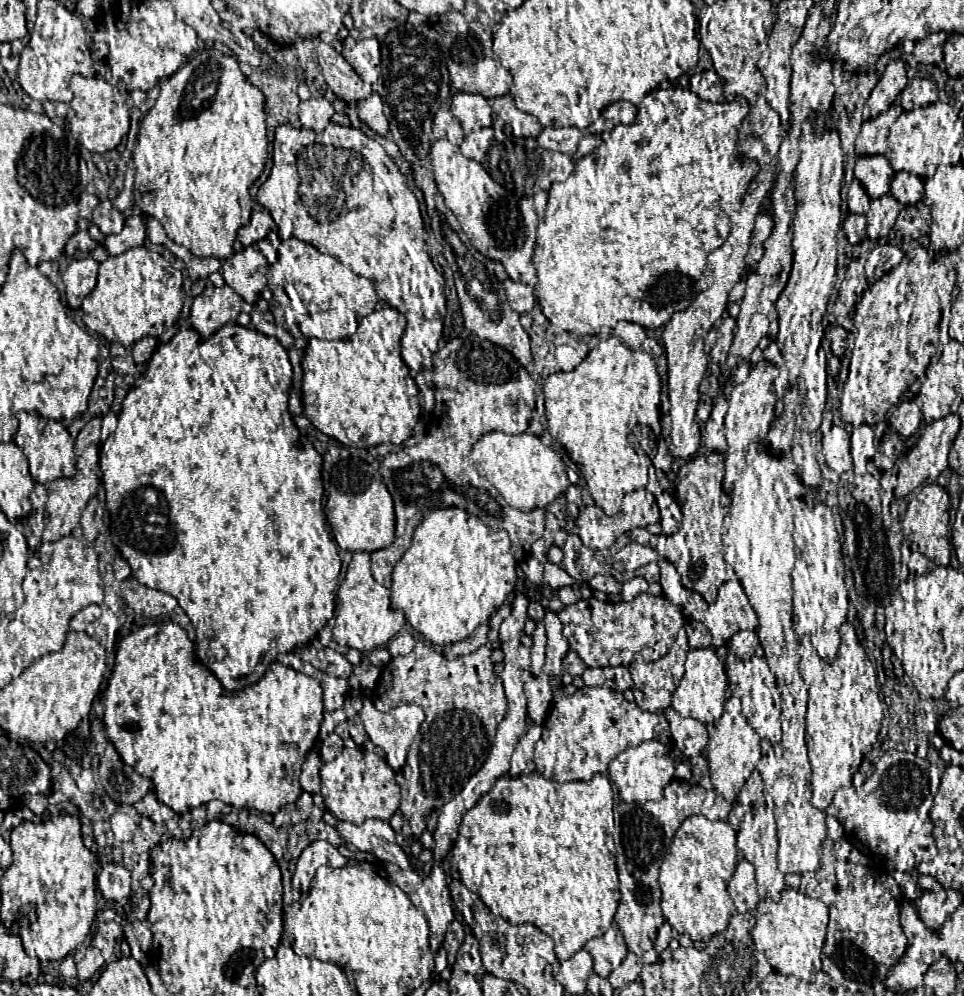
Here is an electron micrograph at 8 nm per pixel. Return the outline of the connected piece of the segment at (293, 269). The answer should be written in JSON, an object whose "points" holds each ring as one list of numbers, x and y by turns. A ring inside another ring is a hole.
{"points":[[287,238,279,244,277,262,271,264,265,278,273,293,269,308,273,320,295,339,343,340,357,332,359,320,371,314,377,304,371,280,353,274,333,256,319,252,315,246,297,238]]}

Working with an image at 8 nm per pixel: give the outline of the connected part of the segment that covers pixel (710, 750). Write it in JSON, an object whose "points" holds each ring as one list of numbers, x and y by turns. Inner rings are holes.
{"points":[[729,698,725,702,725,710,721,720,717,722,717,728,713,736,709,738,709,744,705,748,705,758,707,758,707,770,709,770,709,780,719,796,723,796,727,802,735,802,743,782,751,774,755,762,761,758,759,750,761,738,747,726,747,722,741,716,741,702,737,698]]}

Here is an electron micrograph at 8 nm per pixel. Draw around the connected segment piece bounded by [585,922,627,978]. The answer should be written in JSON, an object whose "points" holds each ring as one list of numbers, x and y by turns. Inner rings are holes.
{"points":[[615,922,609,926,609,930,603,936,589,940,585,944,585,950,593,958,595,974,603,976,603,978,607,978,611,974,611,970,617,968,627,956,627,946,625,946,623,934,619,932]]}

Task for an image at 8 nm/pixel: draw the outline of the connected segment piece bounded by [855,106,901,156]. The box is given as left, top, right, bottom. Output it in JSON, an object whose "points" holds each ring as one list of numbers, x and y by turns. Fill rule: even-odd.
{"points":[[891,106,889,110,881,112,879,116,865,120,863,128,861,128,861,134,857,138,857,144,855,144,855,152,859,156,883,154,889,128,893,126,893,122,897,120,899,114,901,114,901,108,899,106]]}

